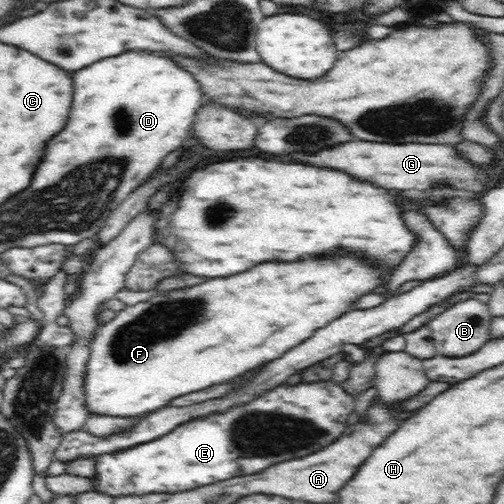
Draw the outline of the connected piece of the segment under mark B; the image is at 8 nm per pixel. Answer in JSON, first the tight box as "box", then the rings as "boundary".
{"box":[427,298,493,357],"boundary":[[[471,298],[452,306],[446,312],[427,322],[432,331],[432,338],[438,355],[445,357],[461,357],[476,352],[486,343],[487,331],[493,316],[486,303]]]}

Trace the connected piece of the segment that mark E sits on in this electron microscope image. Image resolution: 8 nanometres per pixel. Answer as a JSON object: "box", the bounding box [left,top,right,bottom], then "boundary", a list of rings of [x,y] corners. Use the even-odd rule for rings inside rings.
{"box":[87,380,354,497],"boundary":[[[332,380],[320,384],[298,384],[292,388],[278,386],[276,390],[266,391],[266,394],[260,398],[230,407],[227,411],[190,420],[153,441],[131,446],[120,452],[102,454],[94,461],[94,474],[87,479],[91,480],[92,492],[116,497],[177,493],[212,485],[232,476],[256,474],[276,462],[300,458],[324,448],[326,444],[333,443],[344,432],[346,428],[344,422],[352,412],[352,408],[354,408],[354,396],[346,394],[343,388]]]}

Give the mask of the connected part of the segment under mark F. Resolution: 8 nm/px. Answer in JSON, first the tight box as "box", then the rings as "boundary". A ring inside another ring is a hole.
{"box":[83,258,388,418],"boundary":[[[346,258],[346,262],[260,262],[258,266],[254,266],[254,270],[246,270],[246,274],[234,274],[234,278],[208,278],[208,280],[193,286],[174,288],[151,295],[147,300],[135,303],[133,306],[126,305],[112,320],[103,322],[91,340],[90,356],[83,374],[85,408],[93,416],[122,418],[142,416],[142,414],[150,414],[168,406],[168,402],[172,402],[178,397],[184,397],[185,394],[196,393],[209,386],[237,379],[264,362],[280,358],[284,352],[288,352],[290,348],[294,348],[300,342],[304,342],[306,338],[310,338],[314,334],[314,330],[326,326],[328,322],[340,318],[342,314],[350,312],[354,308],[354,302],[358,302],[358,298],[374,293],[374,290],[380,286],[385,286],[386,278],[388,278],[388,274],[378,274],[378,270],[370,270],[370,266],[358,266],[358,262],[350,262],[350,258]]]}

